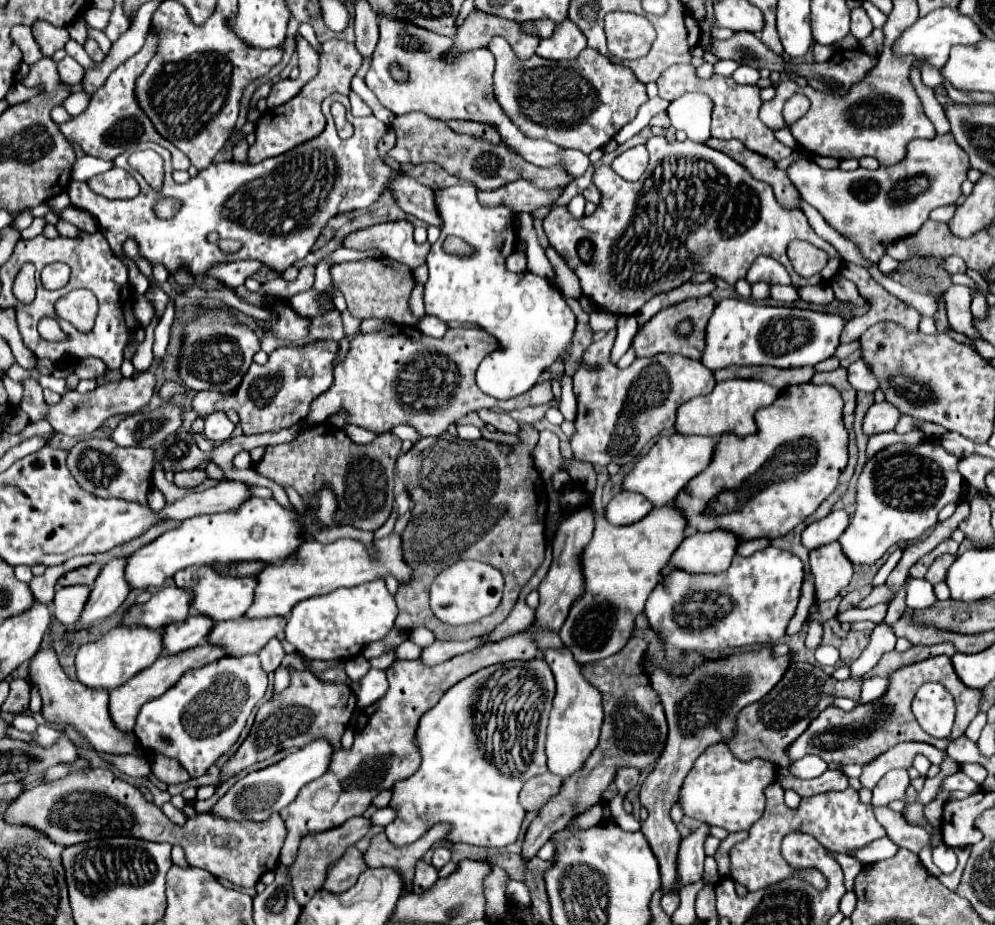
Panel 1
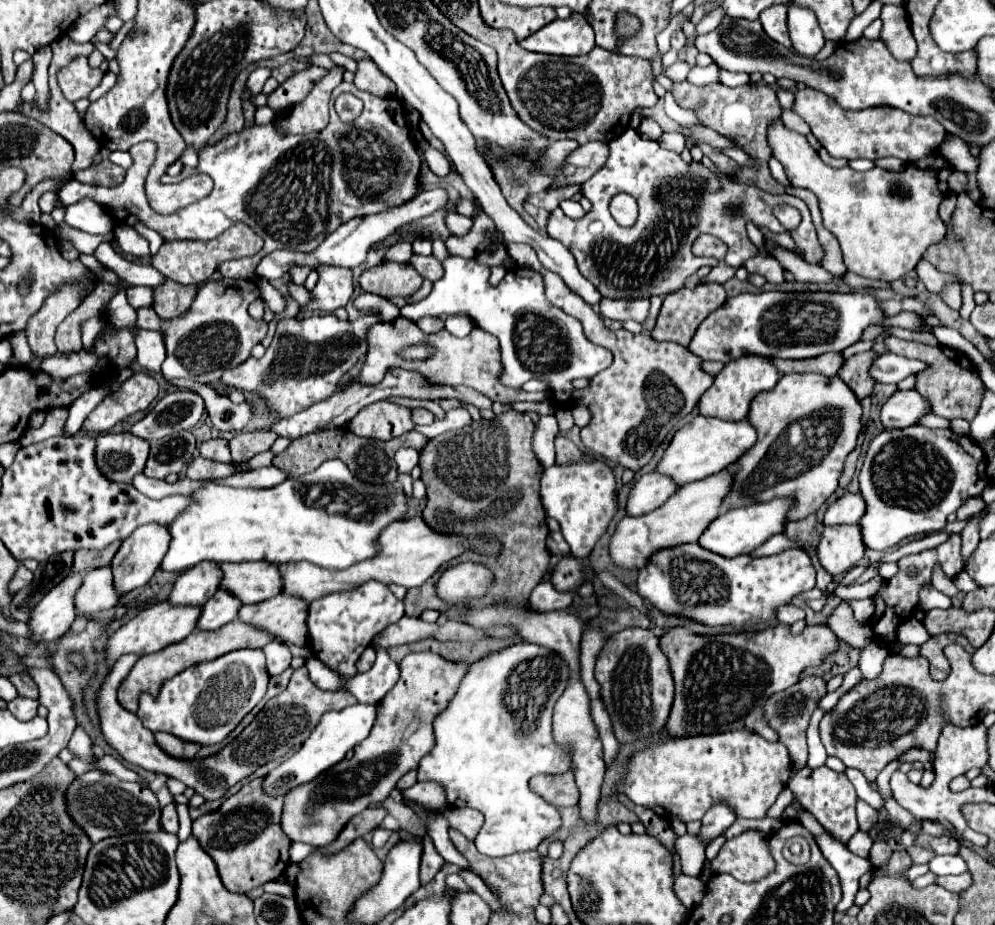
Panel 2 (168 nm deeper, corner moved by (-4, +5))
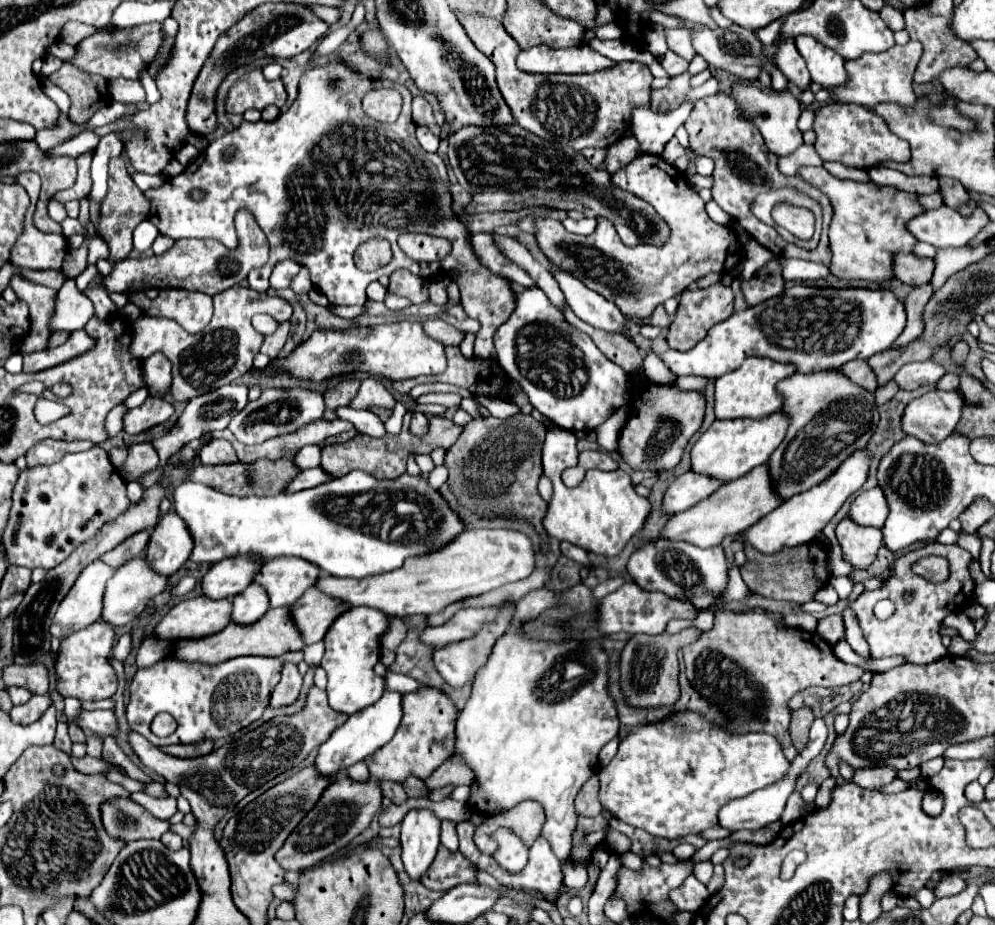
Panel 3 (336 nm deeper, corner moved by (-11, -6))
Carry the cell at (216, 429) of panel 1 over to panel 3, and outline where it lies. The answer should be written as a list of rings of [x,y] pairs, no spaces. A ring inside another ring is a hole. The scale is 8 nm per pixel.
[[[290,387],[290,389],[264,389],[260,399],[248,403],[232,421],[230,431],[234,437],[244,445],[264,443],[272,437],[286,435],[296,431],[302,425],[308,425],[324,415],[324,399],[318,391],[310,391],[304,387]]]

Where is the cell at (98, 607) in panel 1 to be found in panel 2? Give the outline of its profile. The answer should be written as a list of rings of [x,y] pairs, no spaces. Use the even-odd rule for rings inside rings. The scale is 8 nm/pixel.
[[[147,524],[147,526],[141,526],[137,528],[137,532],[133,532],[129,538],[123,540],[121,548],[117,550],[117,554],[113,556],[109,568],[113,570],[113,580],[115,580],[115,590],[123,596],[135,588],[141,588],[145,586],[151,576],[155,574],[161,558],[165,556],[169,548],[169,532],[165,526],[159,526],[159,524]]]

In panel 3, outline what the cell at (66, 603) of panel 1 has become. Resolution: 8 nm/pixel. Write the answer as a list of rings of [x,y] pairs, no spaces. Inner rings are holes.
[[[146,555],[134,557],[134,559],[130,559],[128,563],[124,563],[122,567],[118,567],[116,573],[114,573],[114,577],[108,581],[108,585],[106,585],[106,595],[104,595],[102,619],[108,621],[108,623],[112,623],[114,627],[122,627],[122,625],[126,625],[126,623],[132,623],[132,621],[144,611],[148,599],[152,599],[152,597],[160,595],[162,591],[166,591],[166,587],[168,587],[168,577],[158,575],[158,573],[150,567]]]

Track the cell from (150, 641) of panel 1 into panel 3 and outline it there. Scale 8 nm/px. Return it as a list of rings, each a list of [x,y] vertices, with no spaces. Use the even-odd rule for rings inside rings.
[[[206,595],[188,597],[174,605],[154,629],[162,639],[192,639],[222,631],[230,621],[230,599],[208,599]]]

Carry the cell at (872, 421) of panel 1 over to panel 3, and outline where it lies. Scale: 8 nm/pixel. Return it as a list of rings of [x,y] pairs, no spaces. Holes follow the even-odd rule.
[[[932,389],[908,403],[902,417],[902,427],[906,435],[914,435],[924,443],[940,443],[954,431],[960,421],[962,407],[964,397],[958,389]]]

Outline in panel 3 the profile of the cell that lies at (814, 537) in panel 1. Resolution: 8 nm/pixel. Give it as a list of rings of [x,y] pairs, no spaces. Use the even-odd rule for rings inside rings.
[[[880,487],[862,491],[850,505],[852,521],[866,527],[882,527],[888,517],[888,501],[884,499],[884,491]]]

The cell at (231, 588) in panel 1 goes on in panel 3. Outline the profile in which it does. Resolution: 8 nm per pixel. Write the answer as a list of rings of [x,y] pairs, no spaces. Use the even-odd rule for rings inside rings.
[[[268,559],[260,573],[254,577],[270,595],[270,607],[286,607],[296,603],[308,587],[320,577],[320,567],[306,559]]]

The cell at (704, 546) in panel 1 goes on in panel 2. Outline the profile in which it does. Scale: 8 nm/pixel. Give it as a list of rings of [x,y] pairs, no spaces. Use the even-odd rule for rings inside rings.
[[[777,498],[777,500],[755,504],[755,506],[727,510],[721,516],[717,516],[717,520],[713,520],[709,524],[709,528],[699,538],[699,544],[705,550],[709,550],[713,554],[719,554],[719,556],[725,556],[725,558],[733,558],[733,556],[739,556],[739,554],[751,554],[769,536],[783,532],[785,512],[787,512],[789,506],[791,506],[791,502],[787,498]]]

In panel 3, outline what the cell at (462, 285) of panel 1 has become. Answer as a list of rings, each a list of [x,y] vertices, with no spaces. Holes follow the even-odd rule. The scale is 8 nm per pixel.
[[[524,289],[522,293],[518,293],[516,303],[518,307],[510,315],[510,319],[498,327],[494,345],[498,349],[500,367],[508,377],[516,379],[522,385],[534,409],[538,409],[546,419],[566,431],[592,431],[600,427],[618,407],[630,403],[632,383],[628,379],[628,373],[620,365],[612,363],[586,333],[572,327],[560,313],[560,309],[552,307],[542,289]]]

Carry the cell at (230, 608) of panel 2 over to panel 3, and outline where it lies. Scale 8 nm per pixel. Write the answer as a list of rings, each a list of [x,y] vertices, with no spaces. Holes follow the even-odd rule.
[[[252,583],[232,599],[232,605],[232,621],[248,625],[258,621],[268,611],[268,593]]]

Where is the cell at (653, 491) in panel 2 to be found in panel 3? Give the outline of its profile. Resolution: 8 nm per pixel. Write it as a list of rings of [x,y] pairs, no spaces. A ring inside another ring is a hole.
[[[686,471],[684,475],[676,477],[674,483],[668,487],[664,495],[664,511],[666,513],[680,513],[694,507],[698,501],[712,495],[722,483],[716,479],[708,479],[706,475],[696,475],[696,471]]]

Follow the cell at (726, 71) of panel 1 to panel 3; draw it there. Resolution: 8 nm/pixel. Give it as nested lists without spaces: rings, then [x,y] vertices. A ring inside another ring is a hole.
[[[684,103],[668,115],[658,115],[652,109],[632,111],[632,133],[640,141],[644,153],[662,155],[664,145],[674,137],[676,129],[688,119],[692,103]]]

